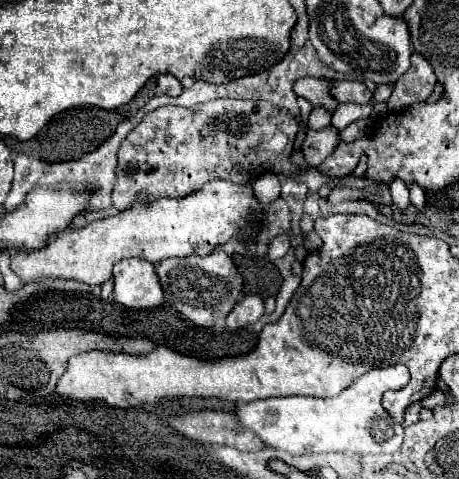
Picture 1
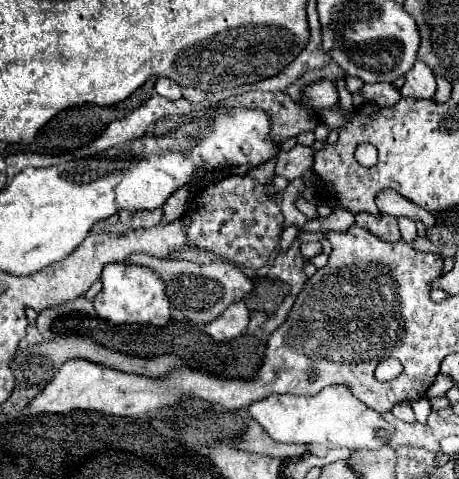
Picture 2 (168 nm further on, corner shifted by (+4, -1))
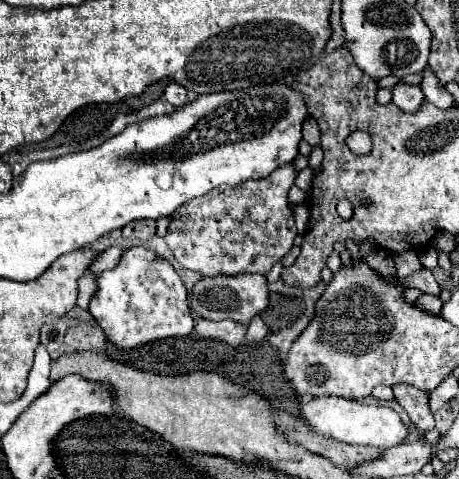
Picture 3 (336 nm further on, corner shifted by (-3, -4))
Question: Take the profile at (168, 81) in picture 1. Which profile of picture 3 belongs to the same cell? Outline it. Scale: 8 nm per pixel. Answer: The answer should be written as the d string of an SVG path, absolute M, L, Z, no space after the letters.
M171 82L167 88L165 88L165 98L169 104L173 104L175 108L183 106L187 102L187 90L183 86L179 86L177 82Z

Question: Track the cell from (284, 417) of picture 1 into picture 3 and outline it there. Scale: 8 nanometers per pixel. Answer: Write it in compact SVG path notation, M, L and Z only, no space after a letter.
M317 398L301 406L303 418L315 428L317 434L347 442L347 444L361 444L361 446L399 446L409 430L401 422L399 414L389 406L365 406L361 402L351 402L347 398Z

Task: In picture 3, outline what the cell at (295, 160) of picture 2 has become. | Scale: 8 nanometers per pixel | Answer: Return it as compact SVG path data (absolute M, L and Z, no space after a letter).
M285 164L263 180L247 180L245 184L239 184L235 188L215 188L207 196L189 200L187 204L183 204L183 208L179 208L179 212L171 214L171 222L163 240L167 242L169 250L181 266L199 272L201 276L237 276L245 272L267 274L271 266L291 250L297 236L293 212L287 200L287 190L293 186L295 176L297 172L293 164Z

